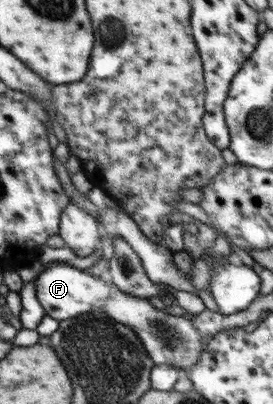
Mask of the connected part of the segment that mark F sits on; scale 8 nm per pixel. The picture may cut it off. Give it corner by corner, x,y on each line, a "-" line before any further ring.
58,264
44,268
35,278
36,295
45,314
56,320
68,320
80,314
104,314
113,322
120,322
126,329
132,330
144,350
152,358
154,365
174,366
180,370
191,369
198,358
206,350
208,339
194,326
193,322
184,315
170,314
152,305
148,299
138,298
120,290
113,282
102,277
96,277
66,264

